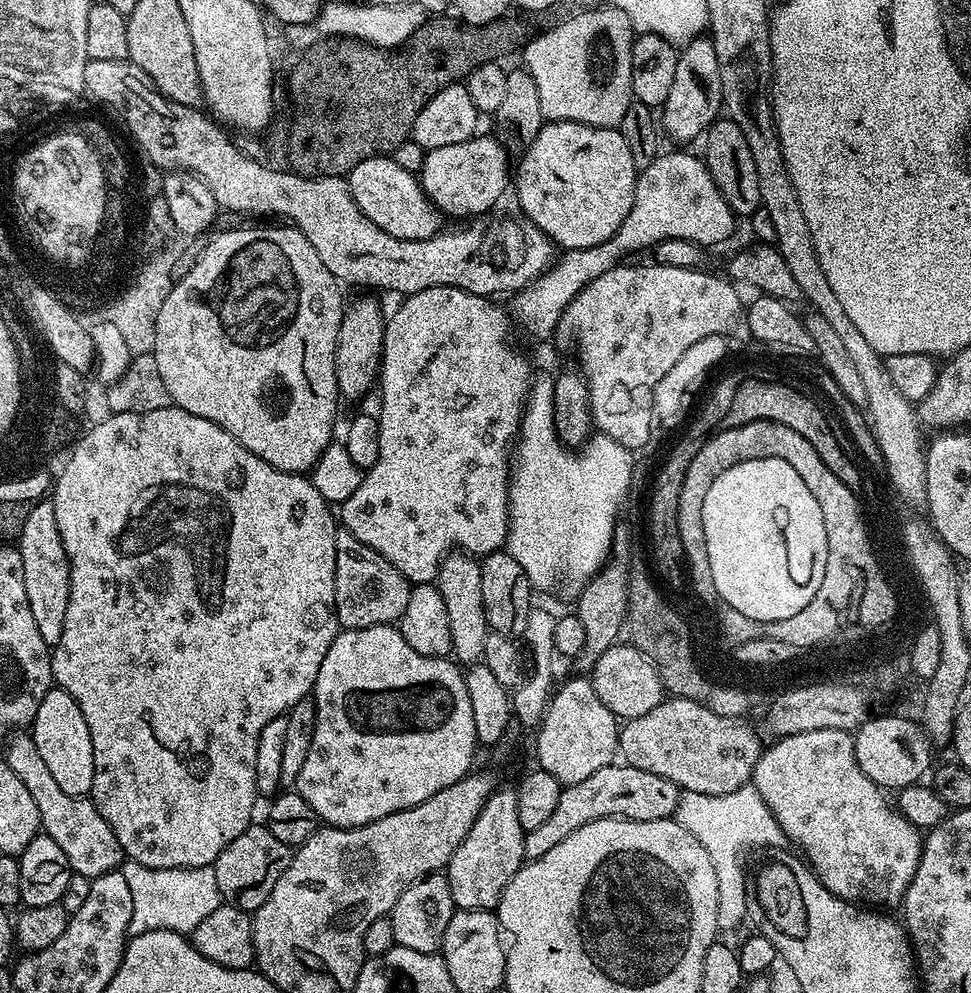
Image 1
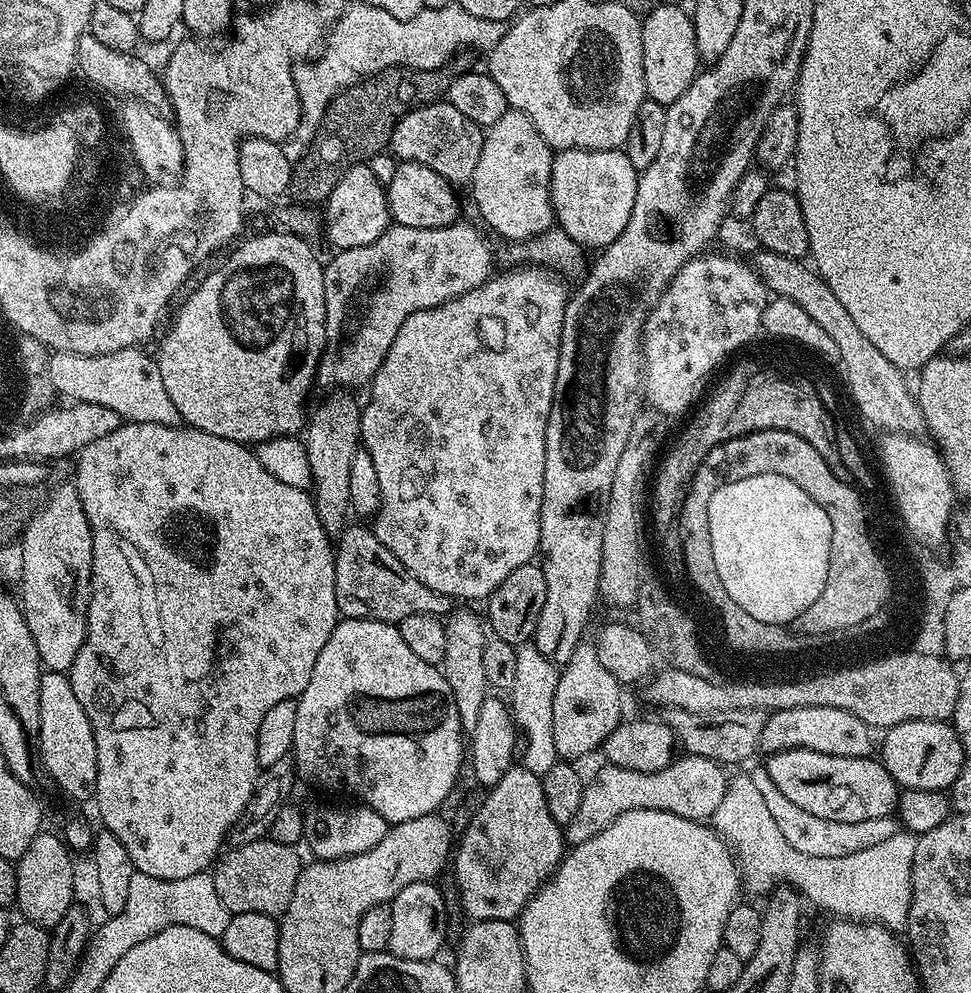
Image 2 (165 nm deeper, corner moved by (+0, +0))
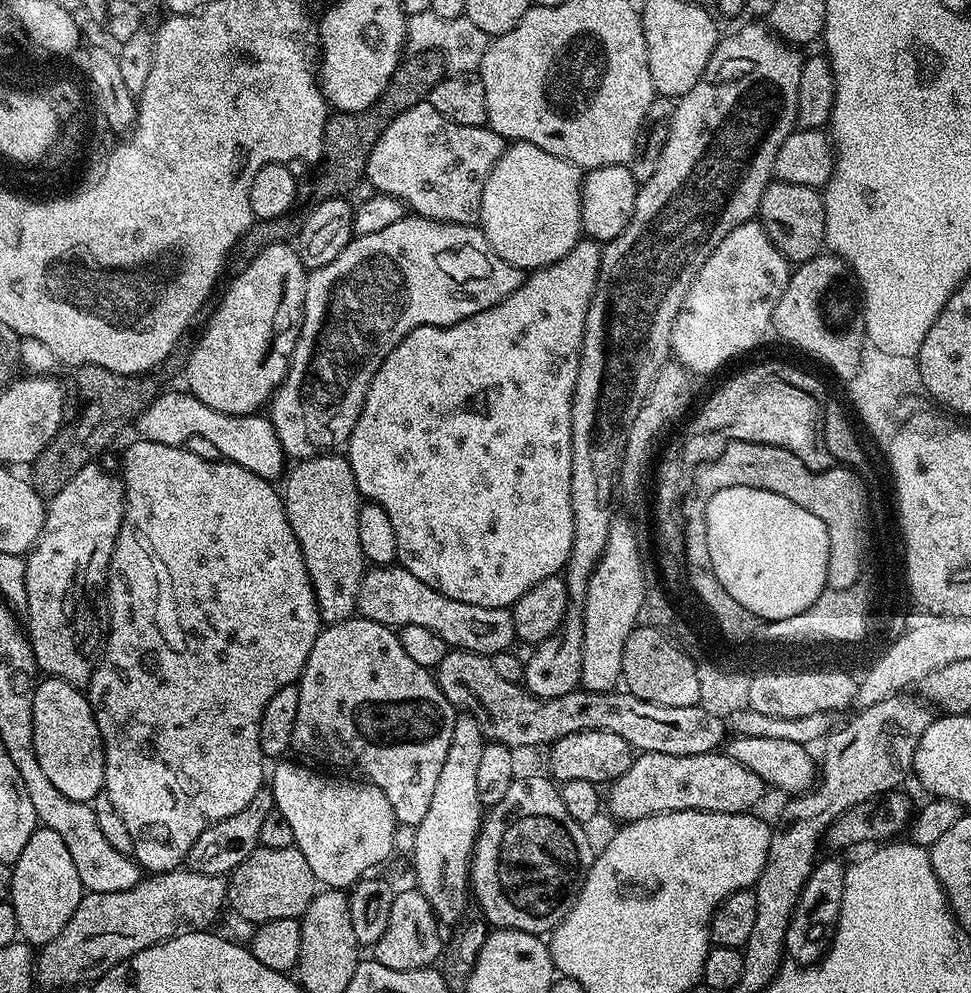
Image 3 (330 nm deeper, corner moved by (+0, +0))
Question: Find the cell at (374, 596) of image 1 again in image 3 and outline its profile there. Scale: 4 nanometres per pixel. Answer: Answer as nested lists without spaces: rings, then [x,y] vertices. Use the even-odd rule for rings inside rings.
[[[402,566],[369,567],[360,583],[356,612],[363,619],[387,624],[393,630],[407,624],[426,626],[426,630],[434,630],[434,634],[438,634],[438,638],[442,638],[449,649],[473,652],[489,658],[499,652],[509,651],[517,643],[514,618],[509,609],[470,606],[470,602],[446,598],[446,594],[438,594],[438,590],[414,578],[414,574]]]

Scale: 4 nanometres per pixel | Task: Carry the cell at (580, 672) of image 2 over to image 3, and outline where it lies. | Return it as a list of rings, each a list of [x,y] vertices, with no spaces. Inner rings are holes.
[[[628,525],[610,526],[606,548],[588,579],[583,602],[584,637],[582,638],[582,670],[580,683],[585,692],[610,692],[621,683],[622,647],[624,635],[631,628],[637,604],[640,603],[640,568],[636,543]]]

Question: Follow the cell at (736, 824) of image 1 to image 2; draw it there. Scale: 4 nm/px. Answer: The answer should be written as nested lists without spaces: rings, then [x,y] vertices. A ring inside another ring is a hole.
[[[746,774],[727,781],[725,797],[710,817],[711,827],[732,849],[741,873],[748,876],[788,876],[787,883],[805,901],[813,900],[848,922],[879,922],[903,925],[912,897],[912,858],[917,837],[899,830],[878,846],[867,847],[842,858],[816,858],[799,853],[787,844],[777,823],[762,802],[761,791]]]

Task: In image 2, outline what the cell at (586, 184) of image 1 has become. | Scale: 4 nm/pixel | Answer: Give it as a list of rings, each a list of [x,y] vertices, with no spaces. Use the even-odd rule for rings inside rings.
[[[566,148],[552,158],[552,211],[555,223],[585,249],[603,250],[630,222],[640,177],[623,150]]]

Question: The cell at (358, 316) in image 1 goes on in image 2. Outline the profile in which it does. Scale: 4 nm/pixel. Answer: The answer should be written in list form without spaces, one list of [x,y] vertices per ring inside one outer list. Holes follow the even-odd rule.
[[[332,394],[329,400],[324,401],[316,410],[316,413],[311,413],[310,419],[307,421],[306,427],[302,433],[302,439],[304,442],[304,449],[306,450],[306,456],[310,462],[310,474],[312,475],[312,486],[310,489],[311,495],[316,501],[316,509],[318,510],[318,518],[322,522],[322,526],[330,534],[339,534],[344,531],[346,527],[346,521],[350,516],[350,509],[348,506],[348,499],[350,498],[350,465],[354,459],[354,454],[362,447],[362,441],[360,438],[360,413],[362,411],[361,401],[356,401],[352,394]]]

